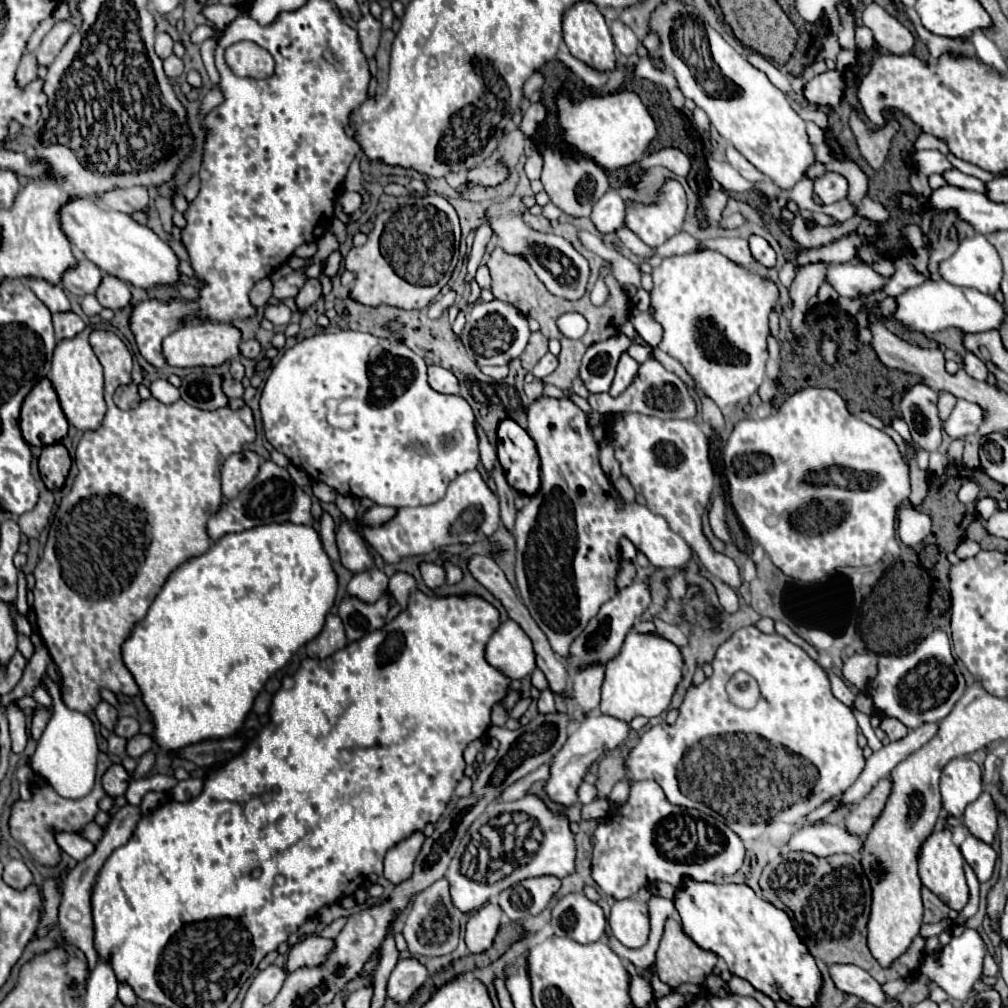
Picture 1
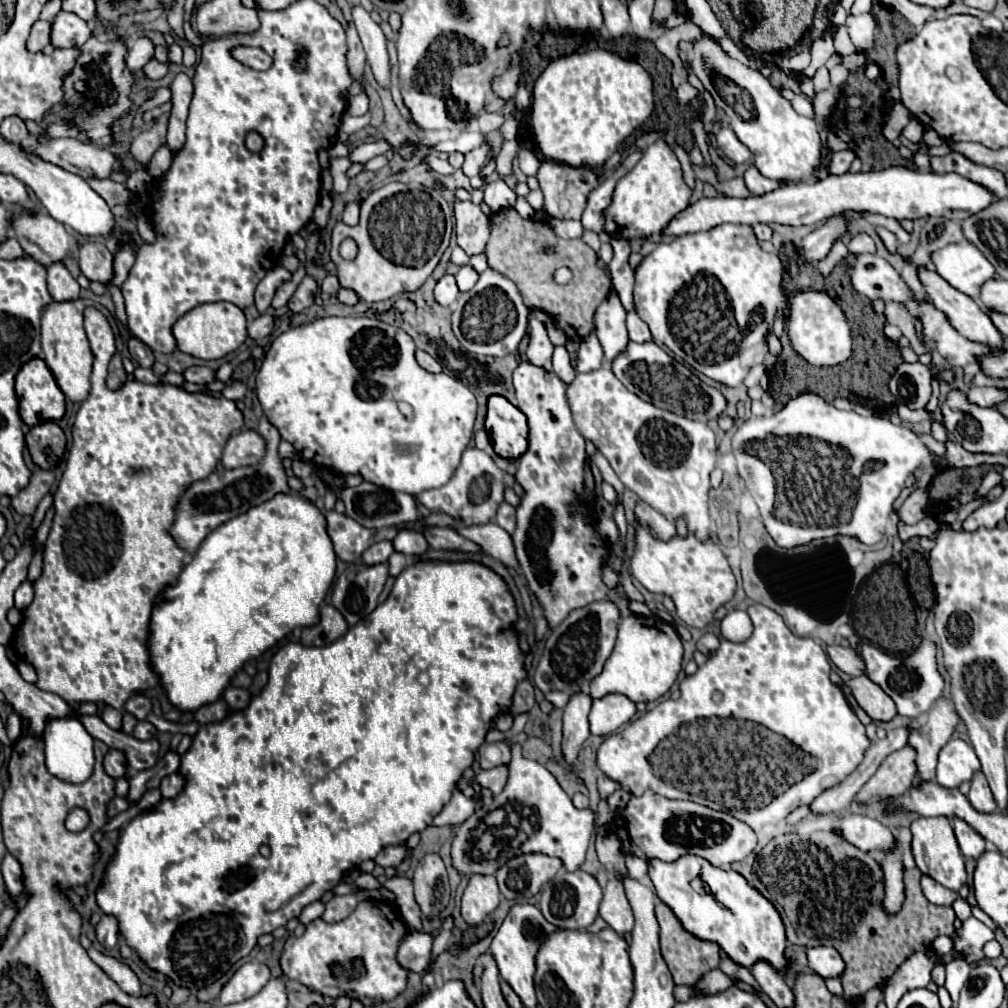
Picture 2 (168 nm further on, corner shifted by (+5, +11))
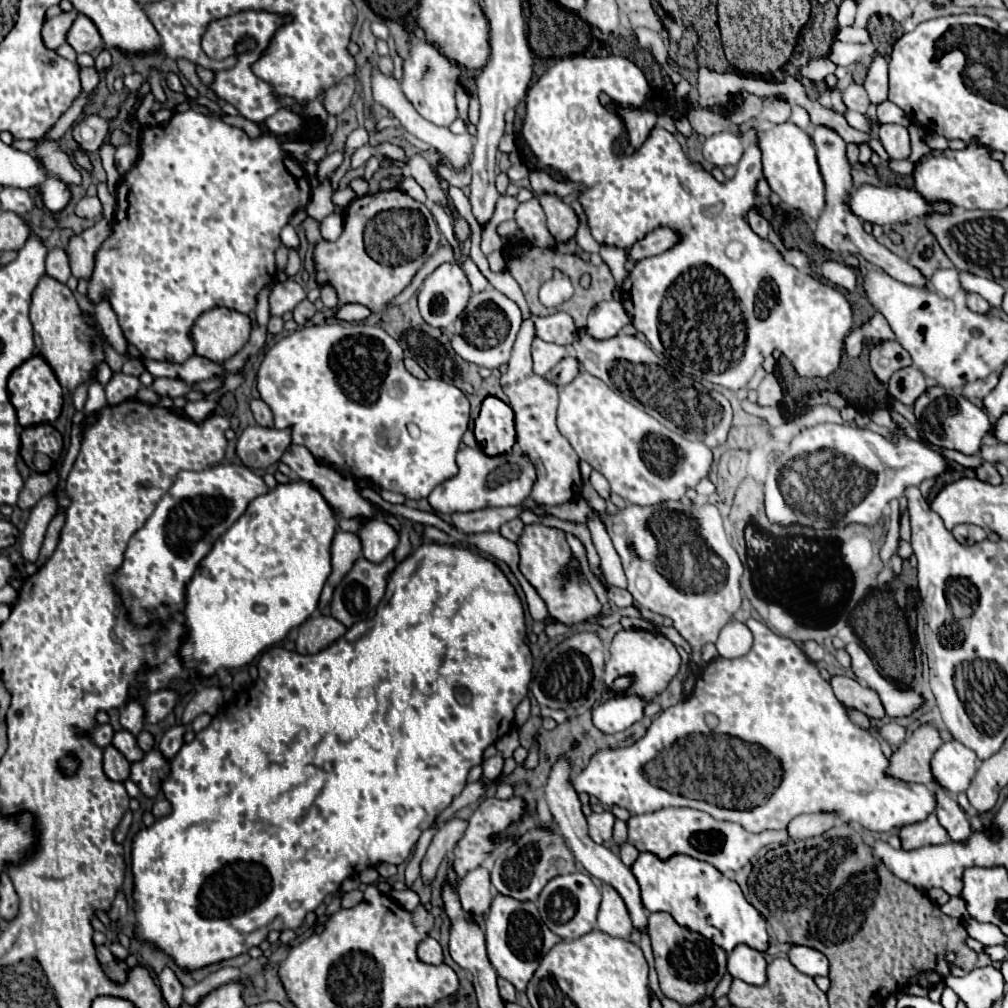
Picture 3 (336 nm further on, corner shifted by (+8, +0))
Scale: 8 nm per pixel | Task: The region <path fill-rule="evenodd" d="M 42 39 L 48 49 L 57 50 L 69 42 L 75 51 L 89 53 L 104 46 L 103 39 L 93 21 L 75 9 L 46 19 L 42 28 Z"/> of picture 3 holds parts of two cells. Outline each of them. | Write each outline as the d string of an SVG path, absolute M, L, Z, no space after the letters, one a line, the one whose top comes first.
M72 9L44 21L42 39L48 49L57 50L67 42L67 34L70 33L77 16L78 12Z
M82 14L76 17L70 33L67 34L67 42L78 54L91 54L95 49L104 46L103 39L93 21Z

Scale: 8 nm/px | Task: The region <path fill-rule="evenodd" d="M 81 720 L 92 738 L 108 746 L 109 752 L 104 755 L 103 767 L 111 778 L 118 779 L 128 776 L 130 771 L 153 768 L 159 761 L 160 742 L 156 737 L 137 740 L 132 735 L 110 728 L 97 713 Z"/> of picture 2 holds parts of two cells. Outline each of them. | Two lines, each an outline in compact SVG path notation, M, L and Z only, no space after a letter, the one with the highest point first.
M99 714L82 717L82 724L92 738L104 742L108 749L120 750L132 772L147 770L159 761L160 742L156 737L149 740L137 740L134 736L114 730L104 723Z
M109 749L103 758L103 767L108 776L111 778L122 778L123 776L128 776L130 769L124 753L120 750Z

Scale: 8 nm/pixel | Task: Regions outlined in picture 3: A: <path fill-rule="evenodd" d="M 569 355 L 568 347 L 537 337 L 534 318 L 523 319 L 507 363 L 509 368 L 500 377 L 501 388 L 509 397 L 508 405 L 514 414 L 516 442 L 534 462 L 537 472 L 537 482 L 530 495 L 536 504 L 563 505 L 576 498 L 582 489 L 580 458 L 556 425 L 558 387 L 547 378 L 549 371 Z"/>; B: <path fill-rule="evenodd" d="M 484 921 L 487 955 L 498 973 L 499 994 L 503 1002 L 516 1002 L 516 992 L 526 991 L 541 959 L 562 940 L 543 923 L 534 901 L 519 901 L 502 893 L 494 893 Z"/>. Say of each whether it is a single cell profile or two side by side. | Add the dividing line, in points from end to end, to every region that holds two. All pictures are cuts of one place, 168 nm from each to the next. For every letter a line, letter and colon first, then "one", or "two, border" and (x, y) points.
A: two, border (536, 336), (531, 344), (531, 367), (536, 374), (546, 377)
B: two, border (498, 976), (506, 978), (516, 991)

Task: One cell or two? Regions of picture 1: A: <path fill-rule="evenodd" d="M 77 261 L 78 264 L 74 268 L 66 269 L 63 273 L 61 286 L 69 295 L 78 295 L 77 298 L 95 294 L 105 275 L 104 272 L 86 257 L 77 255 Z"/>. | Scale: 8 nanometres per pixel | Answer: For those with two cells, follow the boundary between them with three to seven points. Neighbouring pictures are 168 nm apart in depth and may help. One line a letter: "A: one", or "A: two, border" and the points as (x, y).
A: one

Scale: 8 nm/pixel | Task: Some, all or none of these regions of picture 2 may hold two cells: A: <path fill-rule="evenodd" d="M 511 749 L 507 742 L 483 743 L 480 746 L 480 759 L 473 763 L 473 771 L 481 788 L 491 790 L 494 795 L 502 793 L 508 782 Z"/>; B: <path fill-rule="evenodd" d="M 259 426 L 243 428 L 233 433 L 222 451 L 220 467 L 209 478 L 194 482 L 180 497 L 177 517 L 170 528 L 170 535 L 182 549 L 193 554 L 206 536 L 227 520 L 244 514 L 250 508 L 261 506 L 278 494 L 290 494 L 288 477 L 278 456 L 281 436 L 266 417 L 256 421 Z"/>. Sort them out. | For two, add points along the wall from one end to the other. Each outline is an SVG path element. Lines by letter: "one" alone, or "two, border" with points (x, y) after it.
A: two, border (478, 762), (484, 769), (500, 764), (507, 765)
B: two, border (255, 427), (264, 442), (262, 457), (256, 463), (241, 465), (234, 469), (219, 467)

